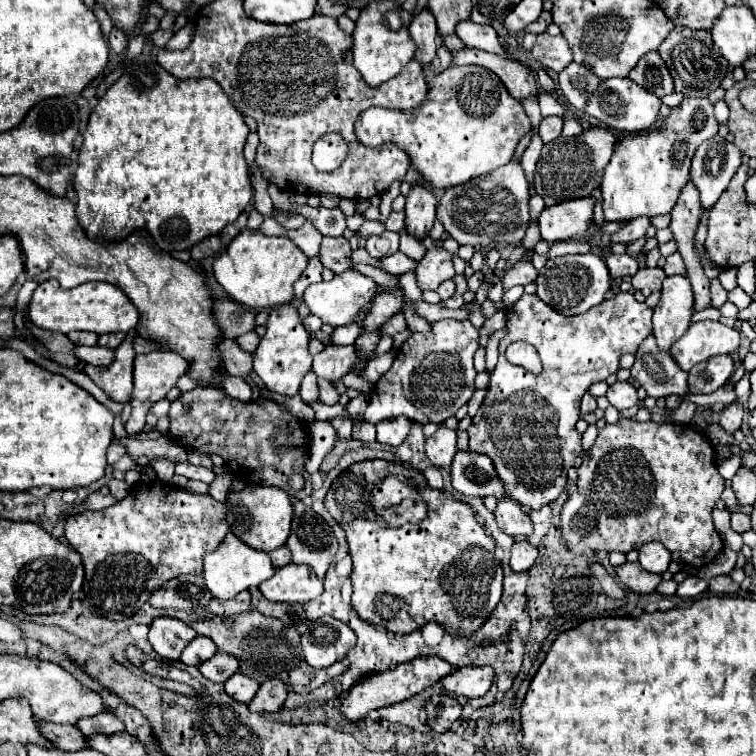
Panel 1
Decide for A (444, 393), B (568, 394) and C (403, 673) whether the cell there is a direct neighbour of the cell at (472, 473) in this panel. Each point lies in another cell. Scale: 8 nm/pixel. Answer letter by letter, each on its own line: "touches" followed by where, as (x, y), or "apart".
A: apart
B: touches (493, 466)
C: apart

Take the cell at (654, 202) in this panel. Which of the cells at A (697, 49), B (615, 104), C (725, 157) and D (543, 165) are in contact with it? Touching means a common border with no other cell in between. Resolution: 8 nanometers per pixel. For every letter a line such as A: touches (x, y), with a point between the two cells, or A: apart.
A: touches (695, 96)
B: touches (643, 131)
C: touches (694, 154)
D: touches (608, 162)

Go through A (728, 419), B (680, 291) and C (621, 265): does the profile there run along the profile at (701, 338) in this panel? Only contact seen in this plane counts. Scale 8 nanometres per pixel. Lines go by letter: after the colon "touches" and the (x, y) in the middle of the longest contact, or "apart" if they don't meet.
A: apart
B: touches (680, 337)
C: apart

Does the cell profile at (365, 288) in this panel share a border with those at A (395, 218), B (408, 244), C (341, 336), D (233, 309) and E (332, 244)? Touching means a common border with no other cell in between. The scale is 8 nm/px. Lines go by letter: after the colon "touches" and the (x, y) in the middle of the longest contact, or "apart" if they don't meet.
A: apart
B: apart
C: touches (344, 325)
D: apart
E: touches (343, 271)

